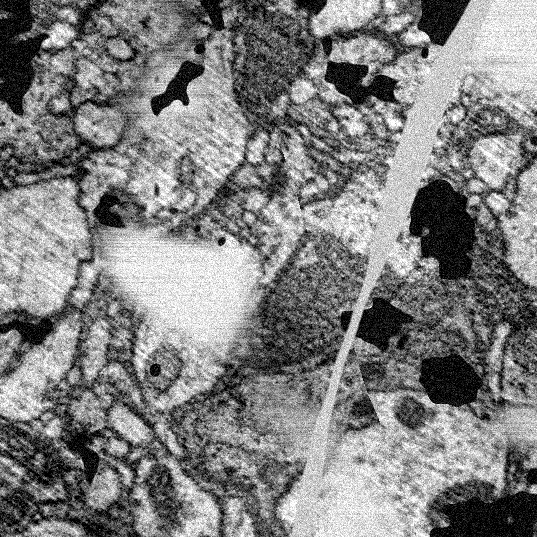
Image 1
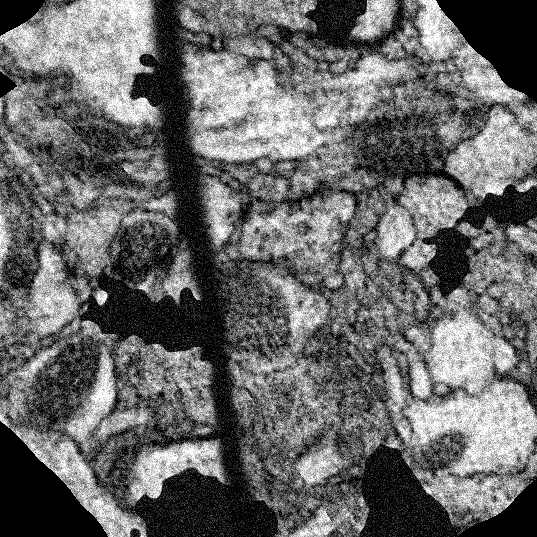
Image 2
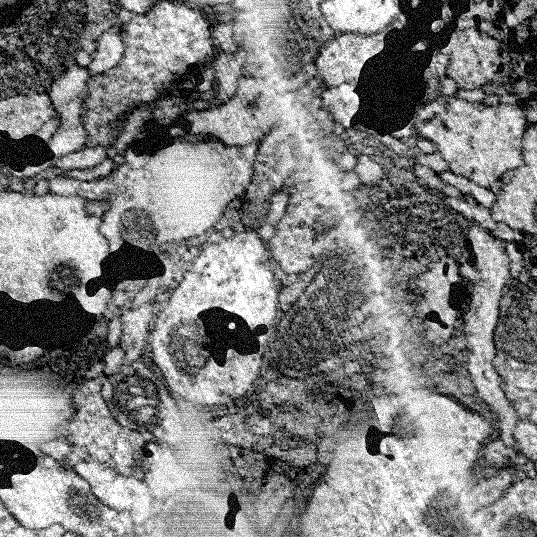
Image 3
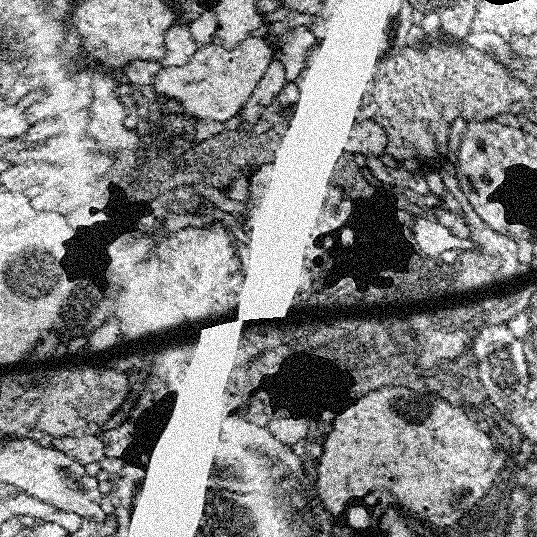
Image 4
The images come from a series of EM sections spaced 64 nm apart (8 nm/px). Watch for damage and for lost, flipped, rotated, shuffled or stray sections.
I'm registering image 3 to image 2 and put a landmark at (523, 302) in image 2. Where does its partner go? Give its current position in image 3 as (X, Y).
(480, 69)

